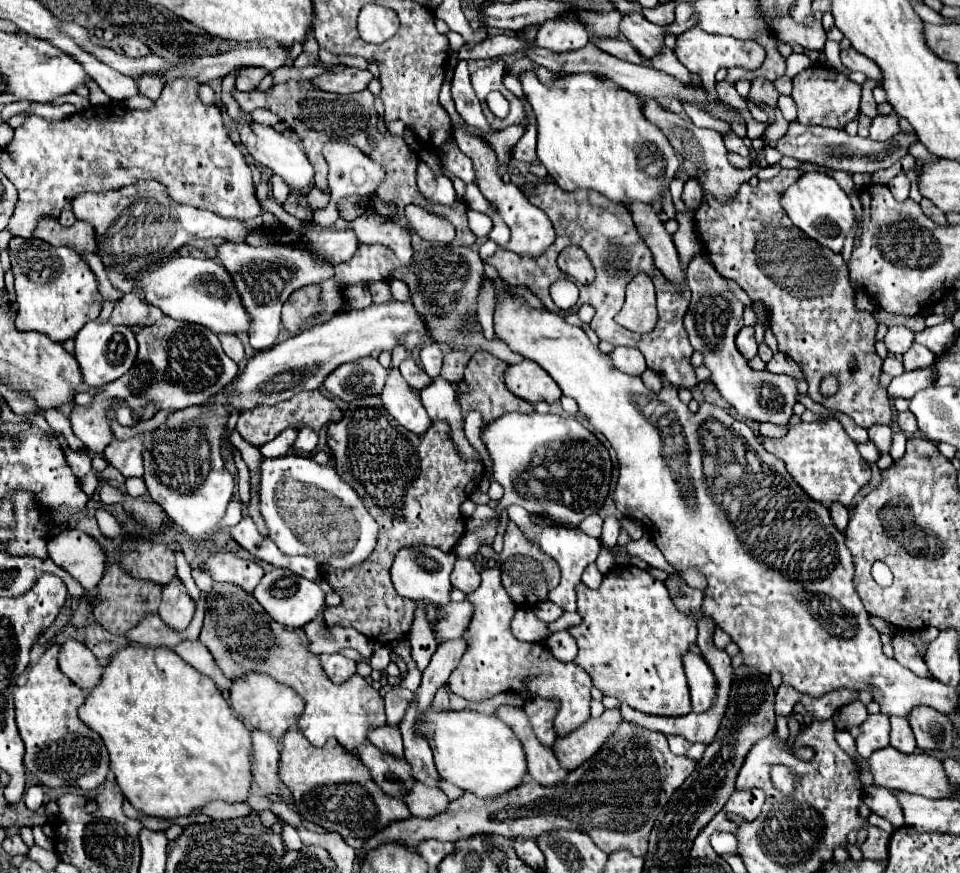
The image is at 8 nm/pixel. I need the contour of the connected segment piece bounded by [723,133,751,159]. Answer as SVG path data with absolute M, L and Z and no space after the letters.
M729 133L729 135L725 135L723 139L725 139L725 145L727 145L729 151L735 151L735 153L739 153L741 157L751 159L751 151L749 151L749 147L741 141L741 137L737 137L735 133Z

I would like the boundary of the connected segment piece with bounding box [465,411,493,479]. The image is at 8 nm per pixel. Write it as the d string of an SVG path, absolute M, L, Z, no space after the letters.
M471 411L469 415L467 415L467 419L465 419L465 437L467 437L467 441L471 443L471 447L481 455L481 459L483 459L483 465L485 465L485 469L487 469L487 475L489 475L489 479L493 479L493 467L491 467L491 457L487 455L487 447L483 447L483 441L481 441L481 427L483 423L481 423L481 415L477 413L477 411Z

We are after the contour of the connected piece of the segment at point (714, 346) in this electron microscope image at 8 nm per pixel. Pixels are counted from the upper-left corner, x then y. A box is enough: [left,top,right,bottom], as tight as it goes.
[685,253,797,425]

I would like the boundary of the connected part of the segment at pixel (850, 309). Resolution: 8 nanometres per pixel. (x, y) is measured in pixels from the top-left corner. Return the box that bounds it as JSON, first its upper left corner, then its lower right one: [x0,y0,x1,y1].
[695,169,893,429]

